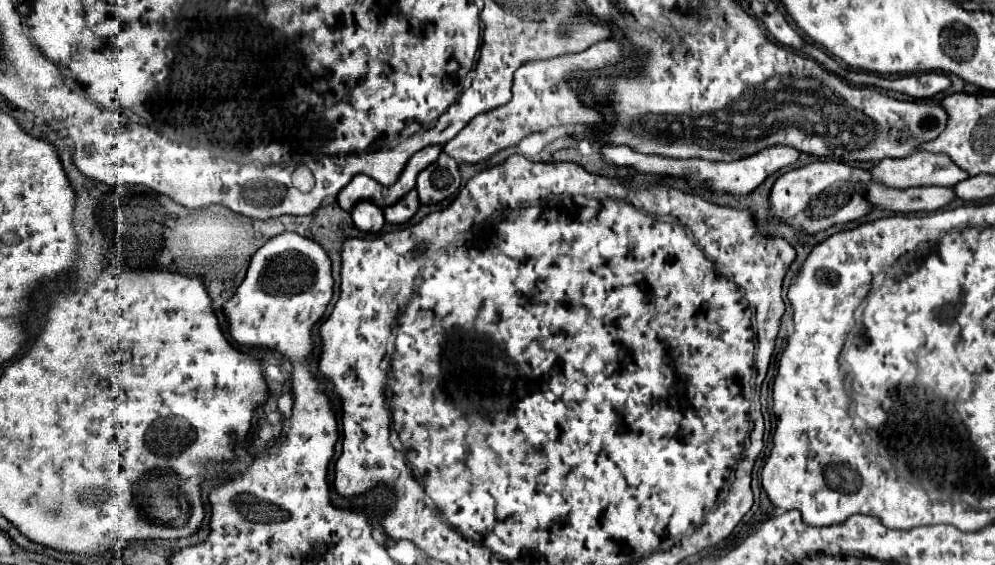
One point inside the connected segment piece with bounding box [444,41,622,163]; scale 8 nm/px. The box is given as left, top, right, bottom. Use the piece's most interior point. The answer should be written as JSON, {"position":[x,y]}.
{"position":[540,99]}

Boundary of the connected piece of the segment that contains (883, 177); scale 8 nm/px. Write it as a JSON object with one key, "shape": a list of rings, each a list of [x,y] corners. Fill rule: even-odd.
{"shape":[[[912,153],[904,159],[884,159],[870,169],[874,181],[892,189],[908,189],[922,185],[954,187],[968,177],[950,157],[936,153]]]}

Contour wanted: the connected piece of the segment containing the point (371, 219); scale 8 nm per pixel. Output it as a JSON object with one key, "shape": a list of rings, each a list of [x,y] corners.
{"shape":[[[360,201],[354,205],[354,209],[350,211],[354,225],[360,231],[368,231],[368,233],[378,233],[384,227],[384,215],[382,209],[378,205],[374,205],[372,201]]]}

